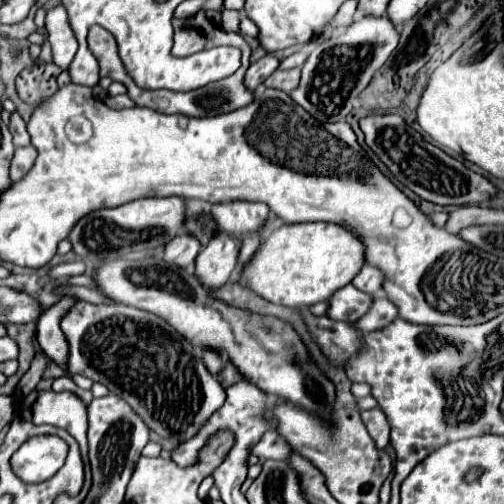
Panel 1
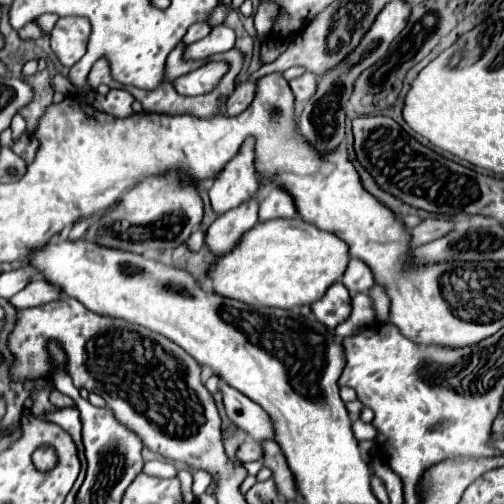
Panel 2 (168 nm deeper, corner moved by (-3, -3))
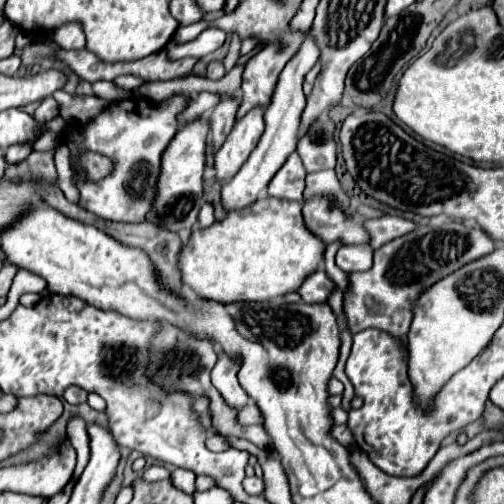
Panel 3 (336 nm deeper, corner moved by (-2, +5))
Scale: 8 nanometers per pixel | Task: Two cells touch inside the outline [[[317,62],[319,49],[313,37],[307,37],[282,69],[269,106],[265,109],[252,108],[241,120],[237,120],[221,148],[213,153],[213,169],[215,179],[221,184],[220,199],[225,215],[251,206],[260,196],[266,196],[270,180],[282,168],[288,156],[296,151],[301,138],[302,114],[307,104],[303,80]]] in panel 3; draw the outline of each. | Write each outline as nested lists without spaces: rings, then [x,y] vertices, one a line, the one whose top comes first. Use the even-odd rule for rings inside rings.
[[[307,37],[307,39],[303,39],[297,53],[287,62],[280,73],[272,100],[263,114],[265,130],[260,136],[256,148],[252,150],[248,160],[239,169],[236,176],[231,178],[228,183],[221,185],[220,199],[225,215],[251,206],[259,200],[260,196],[266,196],[270,180],[282,168],[288,156],[296,151],[301,138],[302,114],[307,104],[307,96],[303,92],[303,80],[305,80],[306,73],[317,62],[319,62],[319,49],[313,37]]]
[[[255,107],[241,120],[237,120],[221,148],[213,153],[215,179],[221,185],[228,183],[231,178],[236,176],[239,169],[248,160],[252,150],[256,148],[258,140],[265,130],[264,112],[265,109]]]

